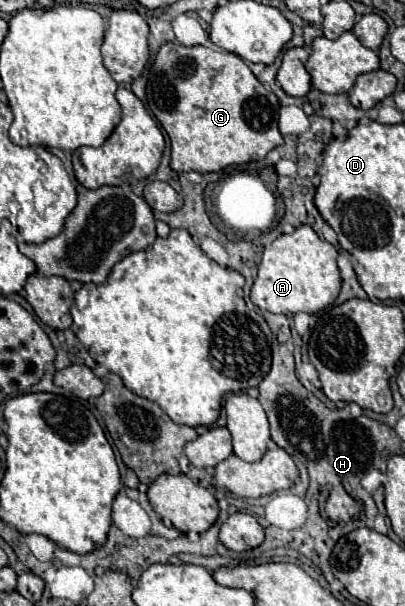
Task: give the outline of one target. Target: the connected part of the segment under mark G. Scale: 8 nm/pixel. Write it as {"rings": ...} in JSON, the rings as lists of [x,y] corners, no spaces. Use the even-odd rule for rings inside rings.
{"rings":[[[161,45],[149,73],[147,103],[171,141],[171,169],[177,173],[211,173],[233,163],[259,161],[265,159],[271,149],[283,143],[283,137],[277,129],[279,101],[275,93],[265,89],[263,83],[251,73],[247,63],[235,53],[203,45]]]}

